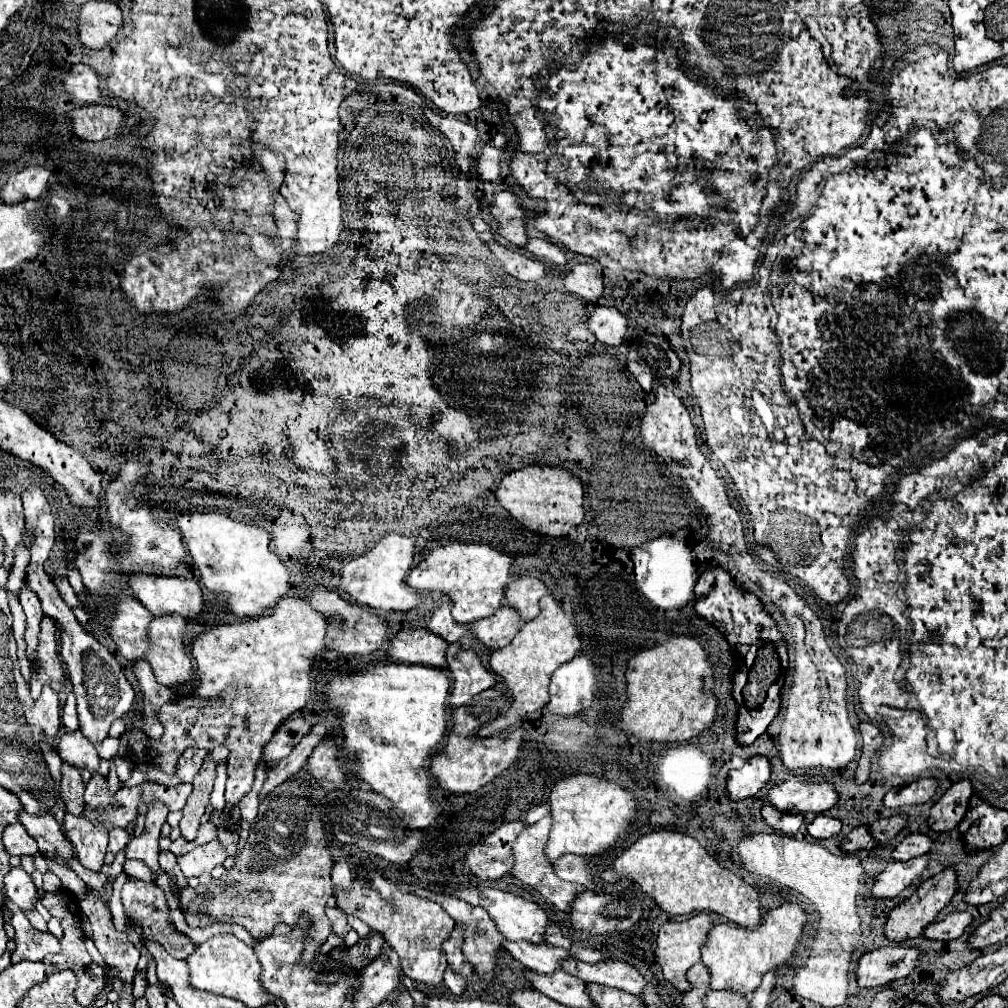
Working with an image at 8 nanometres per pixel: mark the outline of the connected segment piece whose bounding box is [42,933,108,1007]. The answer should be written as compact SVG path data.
M64 933L60 939L60 953L44 957L42 963L46 965L48 975L64 969L72 969L76 973L76 1001L84 1007L96 1001L96 993L108 981L106 971L88 955L84 947L84 933Z

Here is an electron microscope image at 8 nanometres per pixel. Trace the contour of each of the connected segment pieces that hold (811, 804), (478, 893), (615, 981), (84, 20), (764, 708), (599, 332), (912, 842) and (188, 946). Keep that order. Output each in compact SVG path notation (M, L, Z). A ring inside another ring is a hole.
M792 777L790 781L774 785L766 799L772 807L782 813L822 813L836 805L838 793L826 781L818 781L814 777Z
M490 887L488 889L456 889L450 895L470 903L472 907L486 909L488 915L492 917L498 933L502 933L506 941L524 939L524 941L530 941L530 943L544 943L544 931L550 925L550 919L536 903L532 903L532 901L520 897L520 895L506 893L506 891L500 891L500 889L490 889Z
M564 959L560 961L560 967L566 973L586 983L600 983L600 985L614 987L632 995L640 995L640 991L646 985L646 979L638 973L638 969L626 961L606 959L606 961L598 961L590 965L590 963L582 963L576 959Z
M88 1L78 13L78 41L88 49L102 49L122 27L122 11L112 1Z
M784 677L778 679L774 685L770 685L768 689L768 697L766 701L754 709L754 711L740 711L738 719L736 719L736 743L738 745L752 745L756 741L756 737L760 737L766 727L772 723L772 719L778 713L780 707L780 689L784 685Z
M594 307L588 315L588 331L604 345L620 347L628 333L626 317L614 307Z
M920 833L906 835L906 839L894 849L894 861L908 861L912 857L926 855L930 845L932 845L932 841L926 835L920 835Z
M128 877L124 887L122 887L122 905L124 905L124 911L132 923L132 927L142 935L142 937L150 937L152 941L156 941L158 945L162 945L172 957L176 959L186 959L194 945L192 941L186 937L186 935L178 935L170 923L168 923L168 917L170 917L170 911L166 907L166 899L164 899L164 891L148 881L142 881L142 879L134 879L134 877Z

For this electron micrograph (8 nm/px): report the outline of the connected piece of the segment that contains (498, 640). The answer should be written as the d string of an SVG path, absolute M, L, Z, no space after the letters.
M500 607L492 617L470 623L470 635L486 649L506 647L522 627L518 613L510 607Z

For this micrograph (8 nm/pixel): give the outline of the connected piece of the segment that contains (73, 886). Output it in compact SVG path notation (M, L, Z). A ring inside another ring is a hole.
M47 860L48 870L55 873L62 882L62 889L74 898L79 898L86 891L86 883L76 873L66 867Z

